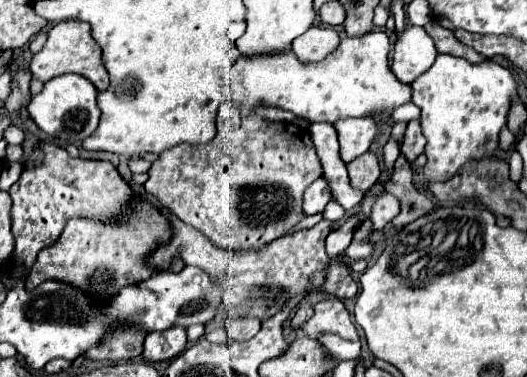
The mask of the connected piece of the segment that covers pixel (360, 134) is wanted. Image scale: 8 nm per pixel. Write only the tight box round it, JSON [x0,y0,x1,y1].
[333,117,377,164]

